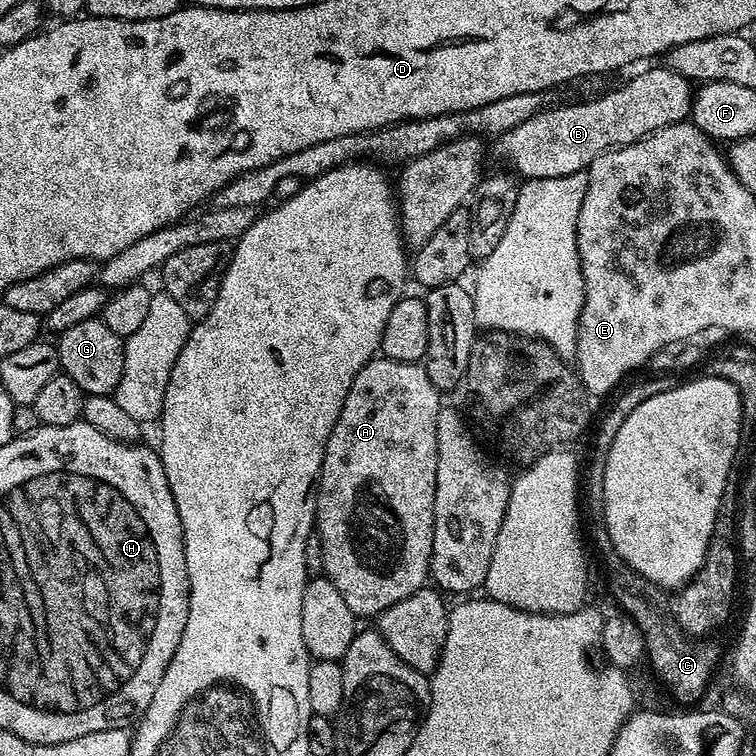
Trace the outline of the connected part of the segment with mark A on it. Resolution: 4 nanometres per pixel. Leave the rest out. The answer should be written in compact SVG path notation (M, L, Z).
M373 358L368 361L354 378L350 386L350 394L346 394L346 402L342 406L342 414L338 414L338 422L330 430L330 438L326 442L326 450L322 458L320 483L316 497L315 535L320 535L320 552L324 555L323 575L327 576L334 586L338 586L338 594L342 594L346 606L357 618L364 616L379 617L380 613L394 606L394 602L402 602L402 598L410 598L419 588L425 587L430 576L432 563L432 527L434 526L434 490L438 478L438 440L436 423L442 407L441 393L436 391L434 382L426 374L423 363L398 362L387 358Z

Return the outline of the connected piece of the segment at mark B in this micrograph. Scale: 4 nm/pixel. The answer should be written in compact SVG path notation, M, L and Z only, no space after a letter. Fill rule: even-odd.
M657 66L657 68L648 68L645 72L637 74L633 80L625 82L621 88L616 88L613 92L608 92L605 96L600 96L597 100L580 100L577 104L560 104L557 108L551 108L551 106L545 107L543 110L535 112L530 118L526 118L526 122L521 122L519 126L514 126L514 130L506 130L506 134L495 137L494 144L496 144L496 156L504 164L509 164L514 171L517 172L517 177L524 180L537 180L538 178L562 178L566 174L574 174L575 172L583 172L592 163L594 158L598 158L603 152L608 151L609 148L621 148L627 144L633 144L638 142L646 134L650 134L654 130L658 130L662 126L667 124L679 124L689 119L692 111L692 97L694 95L693 85L682 74L677 72L671 72L668 68L663 66Z

